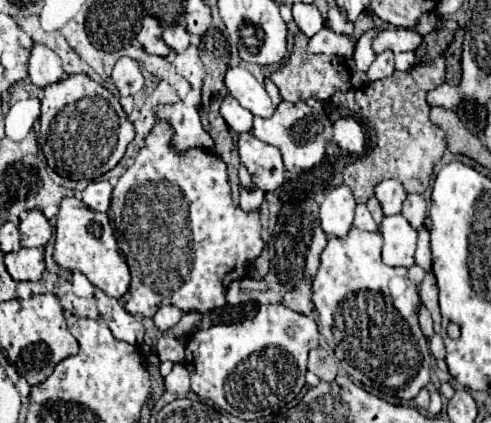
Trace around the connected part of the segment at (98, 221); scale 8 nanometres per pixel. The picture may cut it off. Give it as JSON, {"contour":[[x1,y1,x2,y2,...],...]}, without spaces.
{"contour":[[65,197,59,207,57,223,55,223,55,251,53,259,59,267,67,271,83,273,93,287,105,291,109,297,123,297,129,289,129,267,125,255,119,251,113,229,105,213,91,211,81,199]]}

